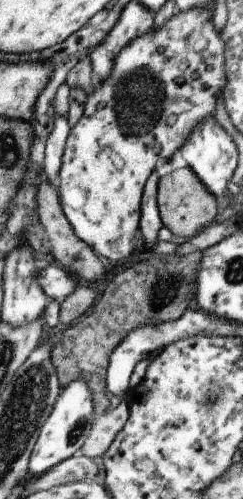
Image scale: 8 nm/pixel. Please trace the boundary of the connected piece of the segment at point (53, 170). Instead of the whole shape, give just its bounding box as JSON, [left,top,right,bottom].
[44,115,72,188]

